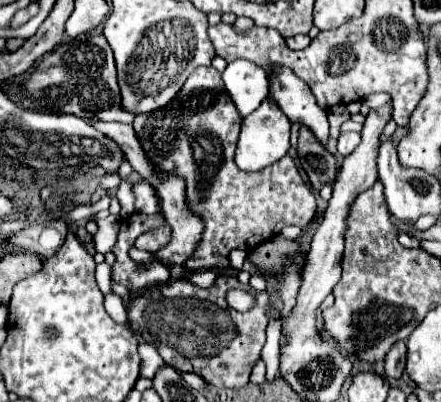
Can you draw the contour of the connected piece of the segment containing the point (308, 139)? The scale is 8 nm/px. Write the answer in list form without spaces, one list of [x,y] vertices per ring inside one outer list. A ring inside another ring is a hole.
[[[309,128],[299,130],[299,146],[297,154],[301,160],[303,170],[307,172],[311,184],[315,190],[321,190],[323,184],[335,184],[339,166],[337,158],[327,150],[325,144],[321,144]]]

